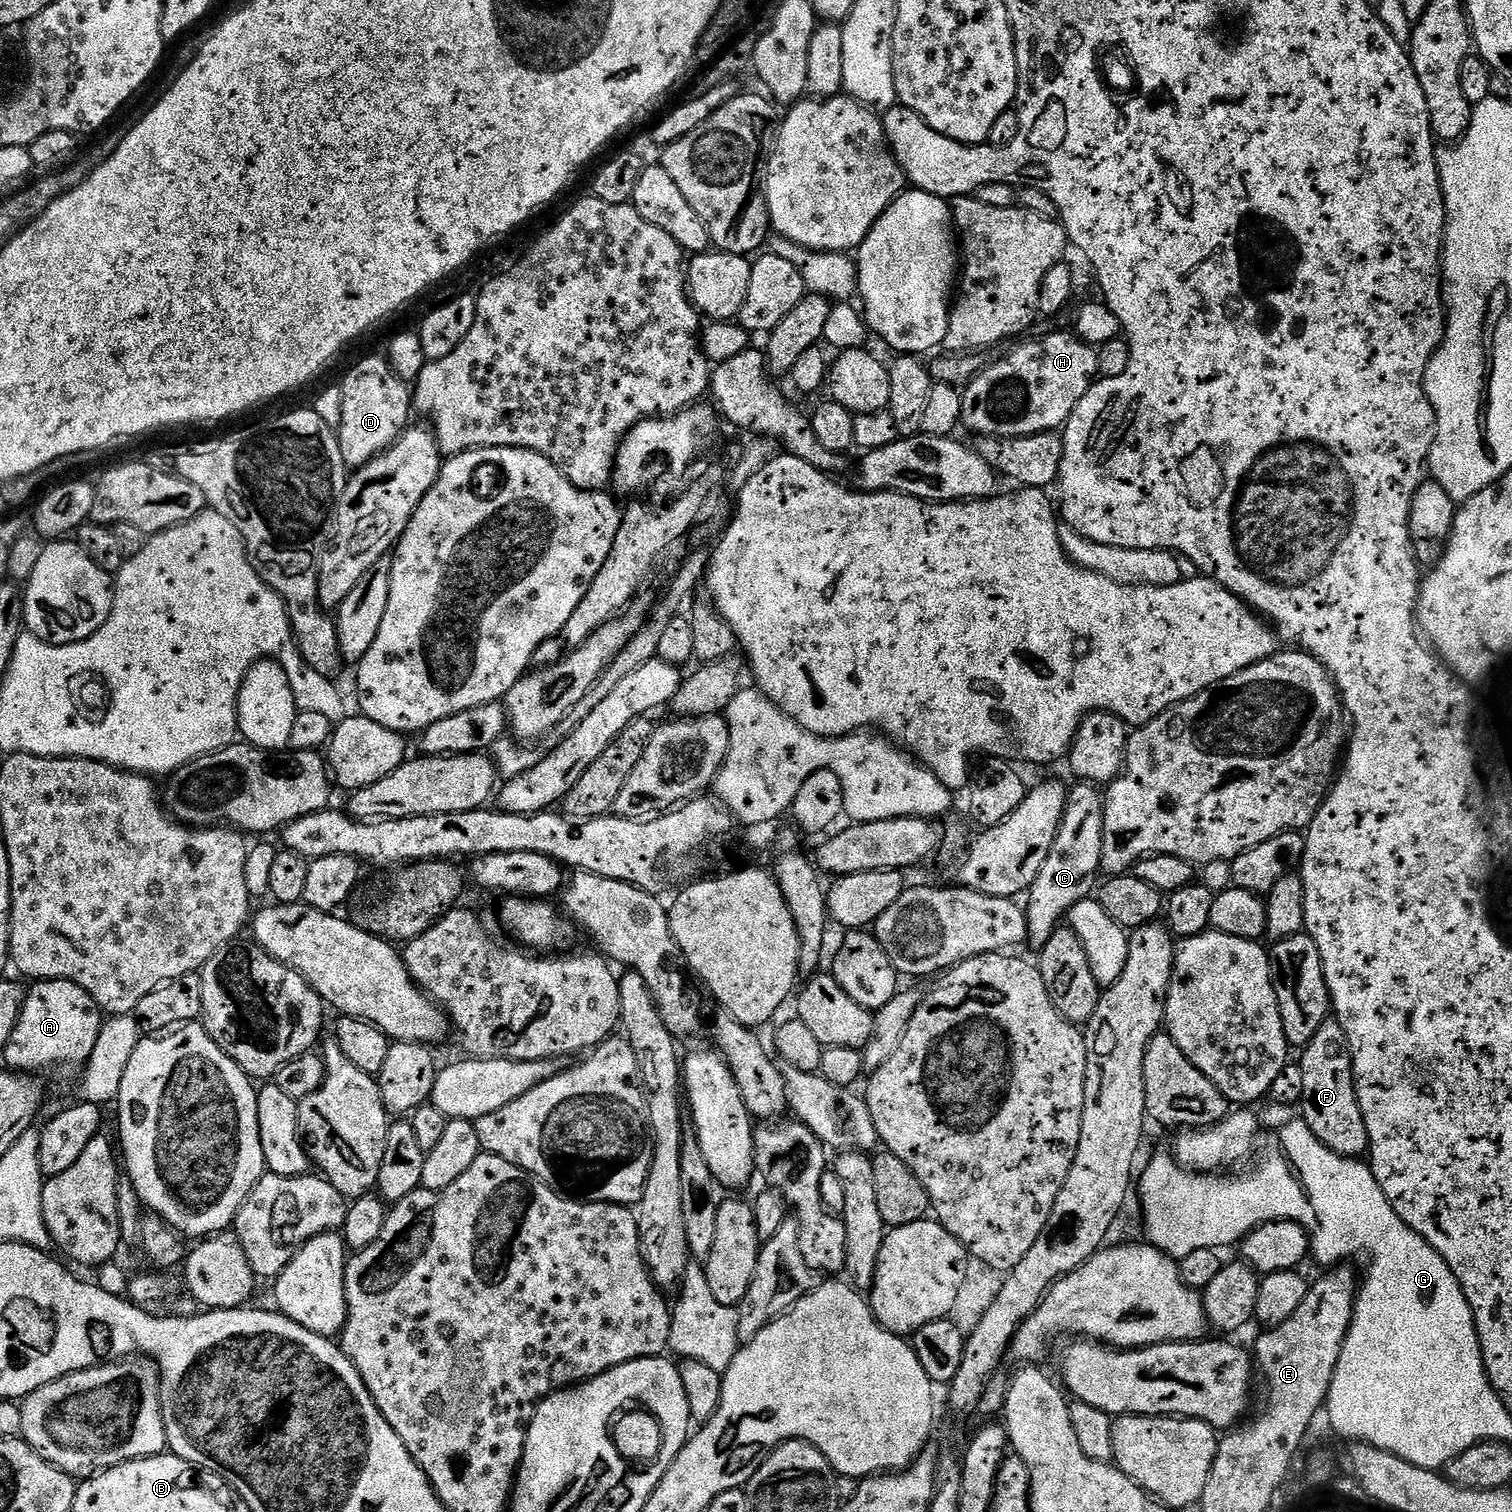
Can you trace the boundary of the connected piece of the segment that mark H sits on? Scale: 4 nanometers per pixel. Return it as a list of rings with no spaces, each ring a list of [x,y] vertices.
[[[1071,331],[1052,332],[1041,340],[1028,340],[1020,344],[1009,356],[981,367],[973,380],[969,380],[962,395],[962,424],[976,436],[1037,436],[1039,432],[1056,432],[1067,424],[1074,406],[1082,402],[1086,390],[1098,379],[1098,354]]]

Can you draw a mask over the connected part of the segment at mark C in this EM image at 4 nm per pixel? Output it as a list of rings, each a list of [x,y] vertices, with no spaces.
[[[1078,782],[1074,786],[1068,791],[1066,810],[1063,812],[1054,844],[1038,872],[1038,877],[1026,893],[1027,941],[1038,950],[1050,940],[1050,935],[1056,932],[1069,909],[1093,893],[1096,884],[1093,878],[1101,869],[1104,798],[1095,785]]]

